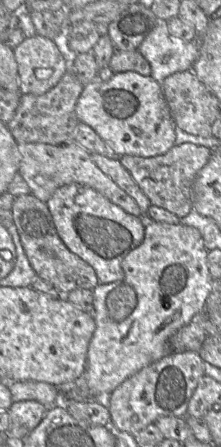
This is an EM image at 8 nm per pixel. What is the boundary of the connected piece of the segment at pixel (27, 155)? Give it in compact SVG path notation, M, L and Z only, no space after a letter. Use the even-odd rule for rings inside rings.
M72 141L67 144L50 145L45 143L17 143L21 155L18 169L30 188L30 193L46 203L56 189L63 185L78 183L88 186L128 214L142 216L136 201L123 191L110 177L104 174L93 162L91 153Z

